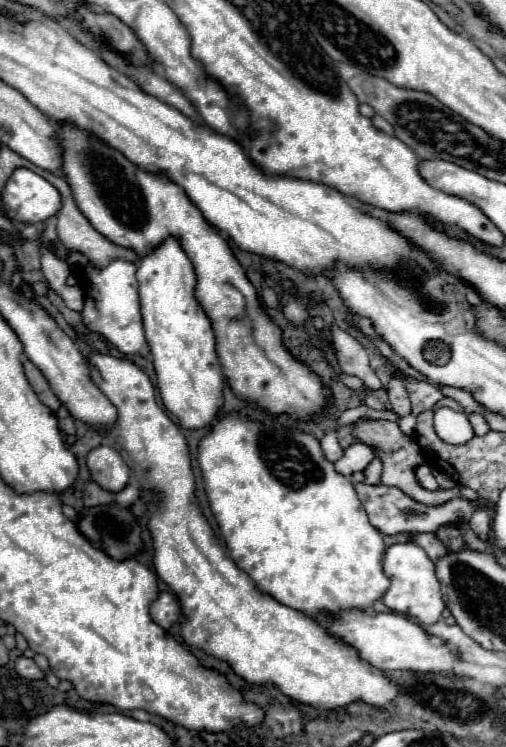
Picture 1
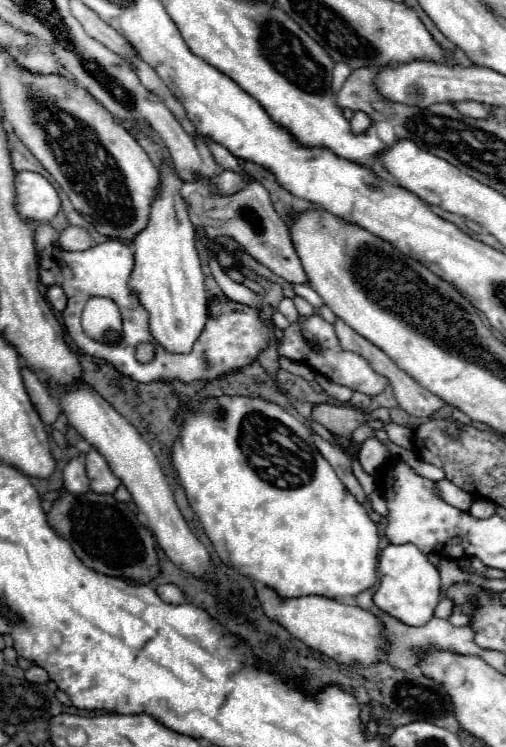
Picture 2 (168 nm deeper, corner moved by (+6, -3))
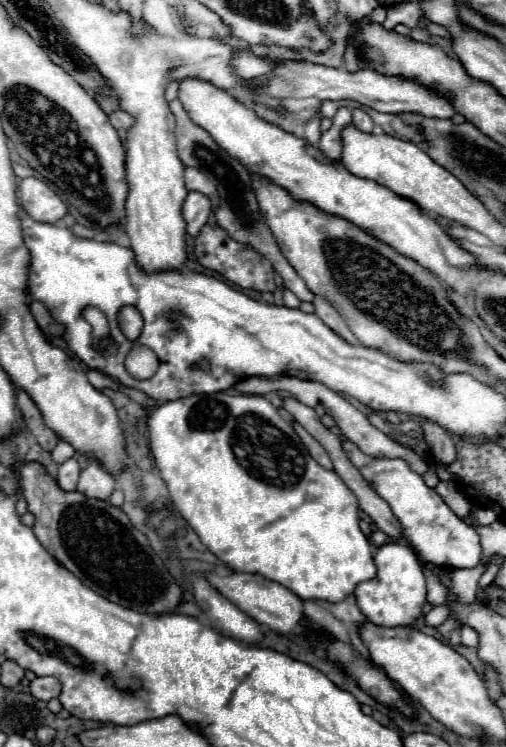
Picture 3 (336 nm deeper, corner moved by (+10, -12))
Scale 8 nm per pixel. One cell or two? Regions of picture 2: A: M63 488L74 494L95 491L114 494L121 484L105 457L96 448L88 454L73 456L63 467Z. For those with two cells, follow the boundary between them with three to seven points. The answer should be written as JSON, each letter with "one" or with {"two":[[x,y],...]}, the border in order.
{"A":{"two":[[83,456],[85,473],[91,489]]}}

